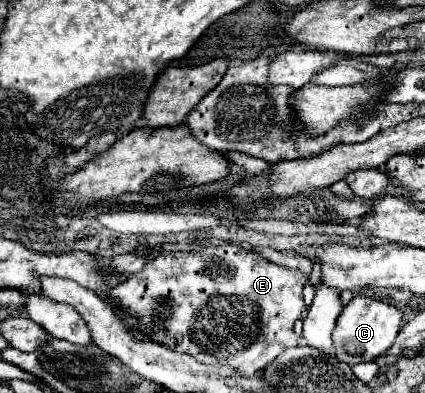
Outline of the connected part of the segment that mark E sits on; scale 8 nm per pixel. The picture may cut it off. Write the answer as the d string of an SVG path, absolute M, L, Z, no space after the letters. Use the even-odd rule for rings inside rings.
M216 245L200 251L160 253L158 259L150 261L142 271L130 275L126 283L114 287L112 297L132 315L138 315L142 327L152 329L152 341L188 353L206 365L238 367L246 377L252 377L266 369L286 347L298 345L294 323L306 309L302 297L304 281L304 273L274 265L238 245Z

